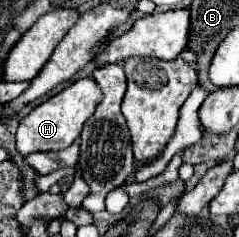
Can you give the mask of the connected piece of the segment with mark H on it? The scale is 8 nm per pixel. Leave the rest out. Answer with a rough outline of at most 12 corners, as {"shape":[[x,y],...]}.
{"shape":[[92,76],[20,120],[16,148],[68,148],[100,104]]}

